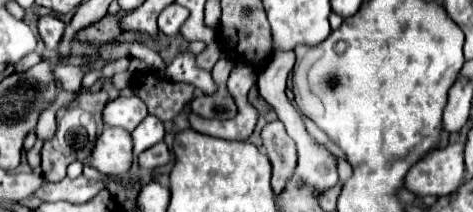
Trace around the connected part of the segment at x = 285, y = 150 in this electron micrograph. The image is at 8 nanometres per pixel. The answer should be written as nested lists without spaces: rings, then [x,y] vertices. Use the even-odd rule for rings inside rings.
[[[279,120],[267,124],[261,132],[261,138],[267,150],[269,162],[273,166],[273,178],[271,178],[273,192],[281,194],[283,186],[291,180],[297,168],[297,144],[289,138],[283,122]]]

